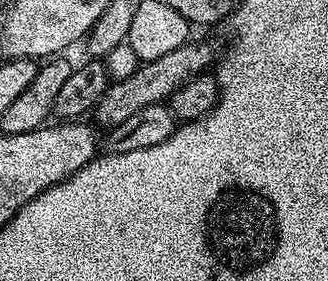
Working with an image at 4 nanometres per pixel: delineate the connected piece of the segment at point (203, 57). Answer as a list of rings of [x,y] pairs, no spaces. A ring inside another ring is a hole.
[[[187,40],[183,46],[176,48],[176,52],[160,56],[160,60],[141,63],[138,70],[132,72],[132,76],[128,76],[128,80],[111,81],[96,107],[99,122],[97,125],[109,128],[116,124],[124,124],[124,120],[129,120],[136,112],[140,112],[140,108],[165,103],[181,86],[188,84],[198,75],[207,73],[215,61],[214,50],[206,42],[194,41]],[[210,61],[212,61],[211,66]]]

